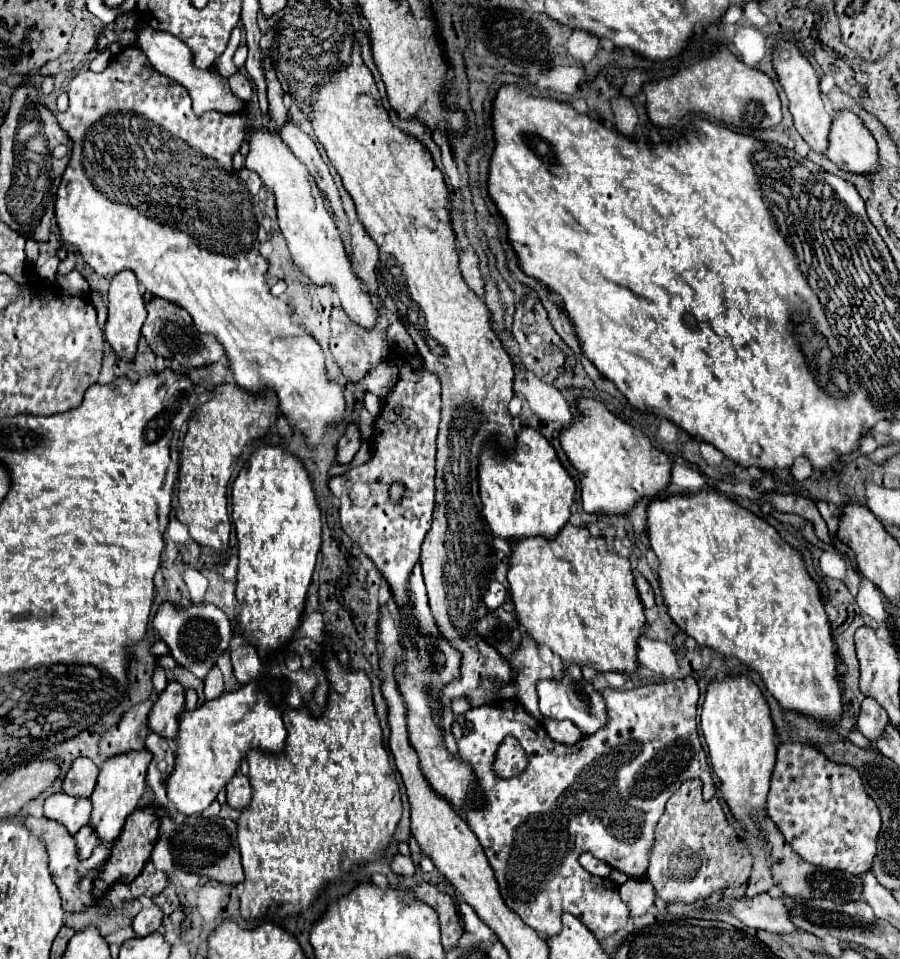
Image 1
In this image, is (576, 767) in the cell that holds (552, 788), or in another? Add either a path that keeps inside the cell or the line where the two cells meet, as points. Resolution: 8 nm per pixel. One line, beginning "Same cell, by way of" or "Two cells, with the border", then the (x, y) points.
Same cell, by way of (553, 788)

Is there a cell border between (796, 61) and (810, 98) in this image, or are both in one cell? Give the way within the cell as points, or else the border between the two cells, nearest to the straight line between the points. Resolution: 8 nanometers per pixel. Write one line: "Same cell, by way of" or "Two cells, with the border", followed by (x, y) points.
Same cell, by way of (797, 81)

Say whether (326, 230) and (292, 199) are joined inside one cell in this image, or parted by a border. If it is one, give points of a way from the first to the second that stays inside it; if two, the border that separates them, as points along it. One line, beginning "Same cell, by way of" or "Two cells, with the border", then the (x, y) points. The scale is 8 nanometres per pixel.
Same cell, by way of (313, 218)

